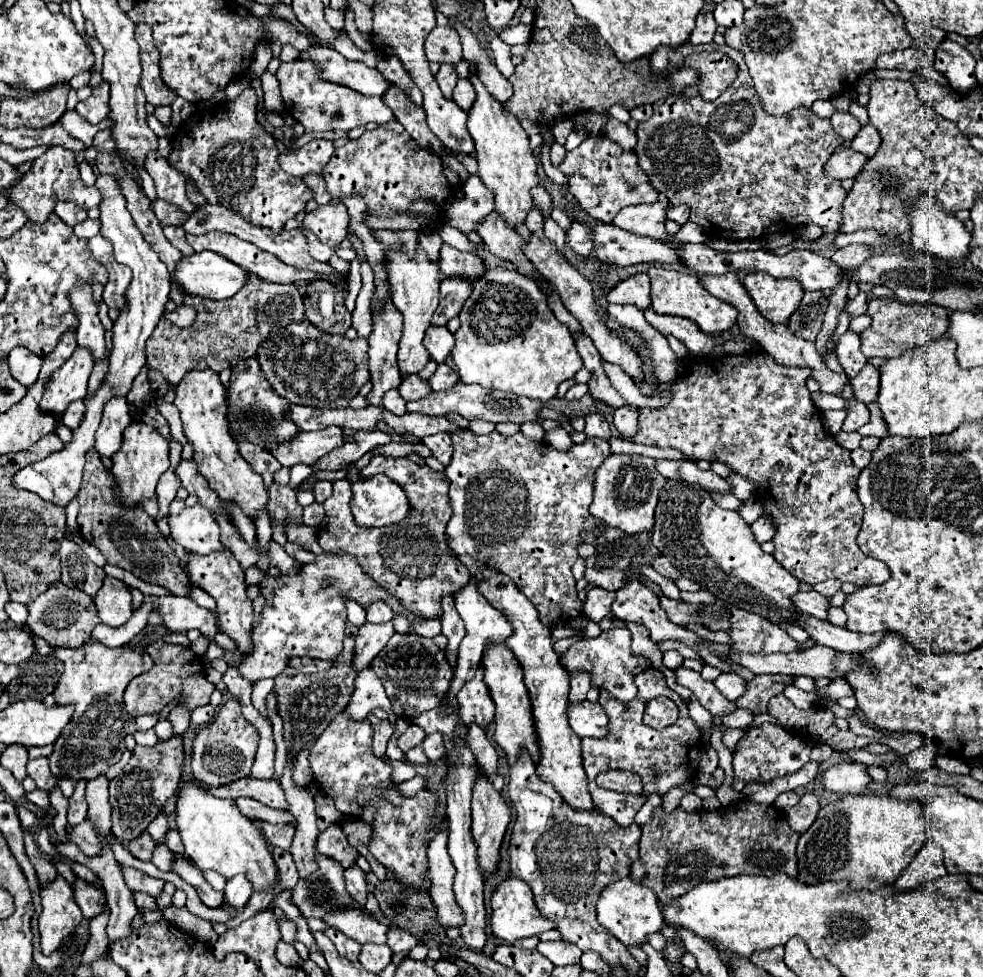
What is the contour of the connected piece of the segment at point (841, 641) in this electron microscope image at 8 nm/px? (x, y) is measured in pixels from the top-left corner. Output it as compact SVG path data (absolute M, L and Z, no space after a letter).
M805 613L797 623L811 635L813 641L845 653L865 653L877 647L877 643L881 643L881 639L885 637L885 633L871 633L871 635L857 631L853 633L847 627L835 627L829 621L821 621Z

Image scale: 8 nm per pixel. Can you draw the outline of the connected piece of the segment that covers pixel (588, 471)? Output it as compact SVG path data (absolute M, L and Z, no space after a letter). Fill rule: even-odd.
M463 429L463 431L457 431L451 435L453 439L453 457L451 457L451 463L445 467L445 477L451 481L449 485L449 501L451 501L451 507L453 507L453 515L447 523L447 539L449 539L449 547L453 551L457 551L459 559L463 565L467 565L467 569L471 571L471 575L475 575L477 579L481 579L481 571L477 567L477 563L485 563L485 565L491 565L495 569L499 569L501 573L509 575L513 579L513 583L517 585L517 589L537 607L539 611L539 619L548 627L559 625L559 623L567 623L569 619L575 619L581 615L581 609L583 609L583 603L579 601L577 597L577 591L575 591L575 577L571 575L571 565L577 561L577 543L581 543L581 537L579 533L583 529L587 531L593 531L597 537L599 533L595 531L599 523L599 519L595 519L591 513L589 513L589 505L591 505L591 499L593 499L593 479L595 479L595 471L601 467L601 463L611 455L609 451L609 443L605 439L587 439L585 443L581 445L573 445L571 451L555 451L553 447L549 447L547 443L533 443L529 439L525 439L521 433L513 435L513 437L501 437L499 433L489 433L489 435L473 435L469 429Z

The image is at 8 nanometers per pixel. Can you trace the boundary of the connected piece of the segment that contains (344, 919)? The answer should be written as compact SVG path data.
M347 909L343 913L325 915L323 919L327 925L339 929L347 937L359 941L361 945L365 945L365 943L375 943L375 945L387 943L387 929L389 927L383 923L377 923L377 919L363 917L361 911L357 911L357 909Z

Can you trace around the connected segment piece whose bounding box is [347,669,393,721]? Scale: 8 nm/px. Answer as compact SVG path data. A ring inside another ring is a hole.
M365 669L355 679L355 693L347 707L347 715L359 721L359 719L365 719L373 709L383 709L387 713L393 713L391 701L381 685L381 679L373 675L371 669Z

